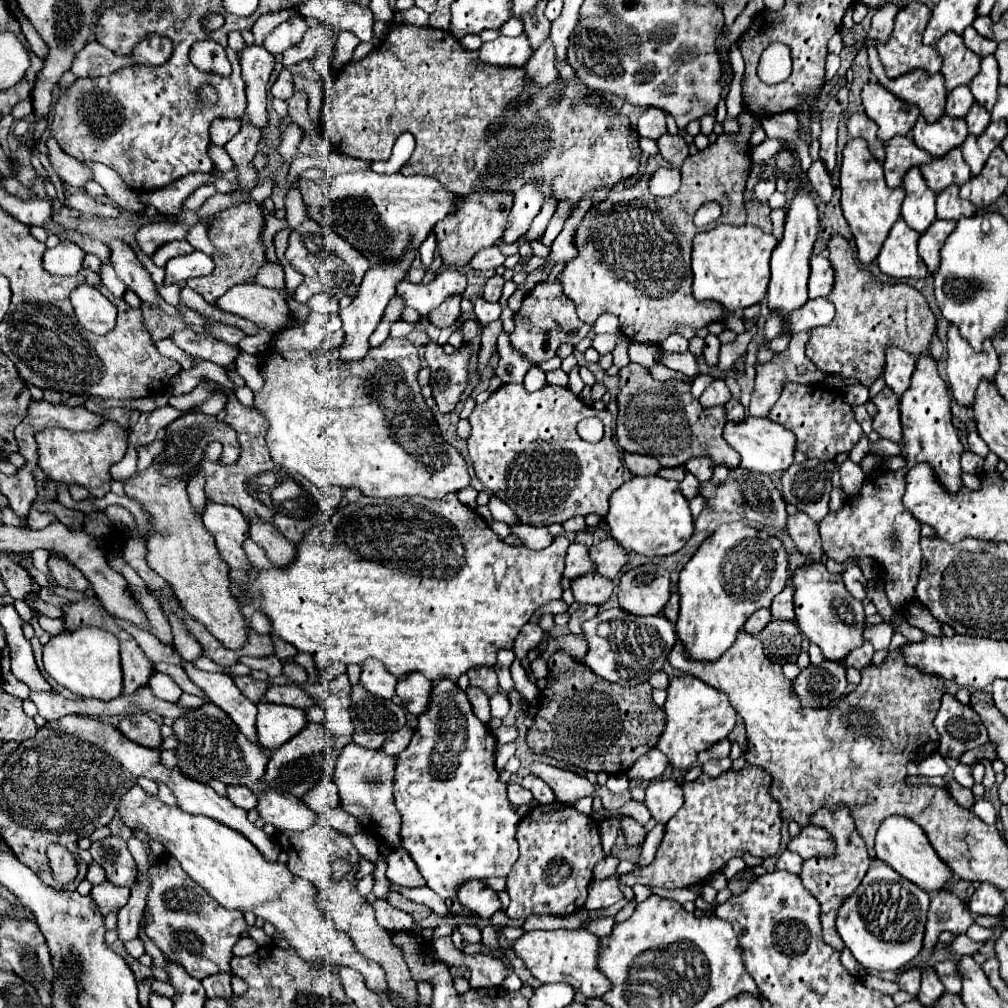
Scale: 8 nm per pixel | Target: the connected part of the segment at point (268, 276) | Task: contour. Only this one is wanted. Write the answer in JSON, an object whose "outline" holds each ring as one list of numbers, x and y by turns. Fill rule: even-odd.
{"outline":[[264,264,260,268,260,274,256,276,256,282,266,286,266,288,276,288,276,290,284,290,284,298,292,298,292,294,286,290,286,284,284,284,284,270,280,264]]}

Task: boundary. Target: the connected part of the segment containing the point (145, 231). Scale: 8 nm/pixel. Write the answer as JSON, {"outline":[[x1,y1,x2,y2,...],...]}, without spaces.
{"outline":[[182,212,182,222,178,224,170,224,166,220,160,220,160,222,152,222,152,224,146,224,142,226,138,232,136,232,136,242,140,246,140,250,146,254,146,256,152,256,162,244,170,242,170,240,184,240,186,238,186,232,190,226,198,224,198,212]]}

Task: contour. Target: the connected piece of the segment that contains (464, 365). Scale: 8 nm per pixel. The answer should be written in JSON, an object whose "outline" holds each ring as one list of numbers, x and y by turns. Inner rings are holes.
{"outline":[[428,344,426,348,426,362,430,368,430,386,432,386,432,398,438,404,438,410,442,414,448,414,456,408,460,402,462,392,468,386,468,362,470,362,470,348,462,346,462,350,456,350,454,354,444,354,442,346]]}

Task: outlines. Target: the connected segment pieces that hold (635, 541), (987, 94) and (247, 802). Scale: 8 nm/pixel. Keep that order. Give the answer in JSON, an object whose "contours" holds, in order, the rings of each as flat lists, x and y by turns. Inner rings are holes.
{"contours":[[[632,476,610,496,610,512,604,518,610,536,630,552,642,556,668,556,684,548,694,532,694,520,688,500,680,492,676,480,662,476]],[[994,56,982,58,982,66,978,76,970,82,970,90,974,94,974,100,984,106,988,112,996,104,996,90,998,90,998,62]],[[226,786,226,796,244,810,256,810,256,796,248,786]]]}

